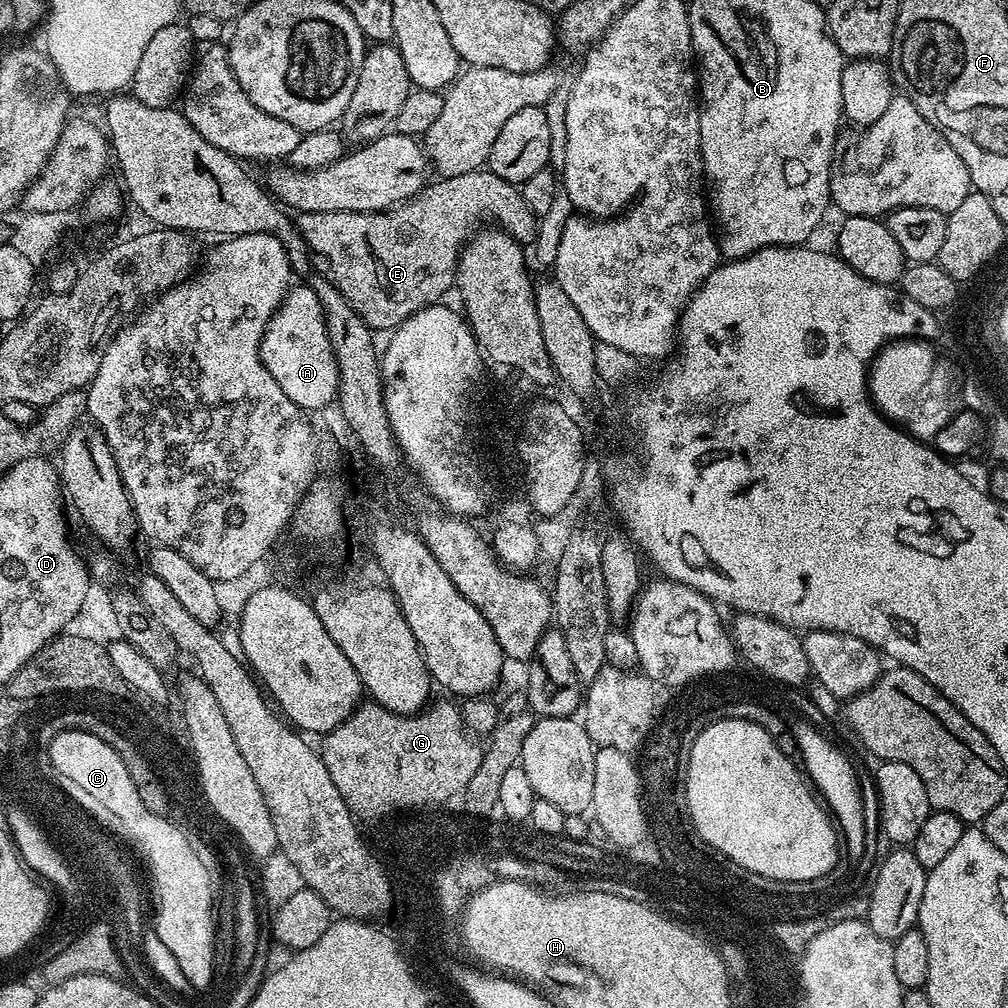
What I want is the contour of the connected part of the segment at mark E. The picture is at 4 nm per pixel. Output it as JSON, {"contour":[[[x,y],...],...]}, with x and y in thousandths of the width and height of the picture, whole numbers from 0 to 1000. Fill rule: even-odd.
{"contour":[[[477,169],[438,176],[434,180],[422,184],[412,196],[381,210],[308,209],[293,215],[293,224],[307,249],[321,254],[327,260],[329,280],[371,329],[391,327],[416,307],[438,299],[438,294],[451,283],[456,251],[481,220],[499,226],[521,244],[527,243],[532,234],[534,216],[526,204],[522,204],[519,189],[513,184],[494,177],[494,173]]]}

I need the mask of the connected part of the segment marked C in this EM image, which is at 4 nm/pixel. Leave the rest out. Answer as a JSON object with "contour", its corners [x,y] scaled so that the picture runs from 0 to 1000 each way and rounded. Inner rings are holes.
{"contour":[[[60,727],[50,736],[49,756],[52,758],[52,764],[60,782],[75,798],[79,797],[83,801],[80,803],[91,813],[103,813],[103,817],[111,817],[115,825],[122,825],[122,830],[135,833],[135,838],[143,841],[143,849],[151,853],[151,861],[146,868],[151,873],[152,883],[155,884],[154,932],[168,942],[169,951],[176,955],[176,965],[188,974],[191,982],[209,981],[211,979],[210,964],[215,963],[214,910],[212,896],[210,897],[212,883],[206,878],[202,853],[196,851],[188,835],[184,835],[183,828],[175,825],[175,821],[167,821],[167,817],[160,817],[159,813],[155,813],[155,810],[147,810],[147,806],[139,802],[139,794],[135,794],[135,786],[131,786],[131,774],[127,774],[127,766],[123,766],[123,758],[119,758],[119,754],[115,754],[115,750],[111,750],[111,746],[107,746],[107,742],[99,738],[99,734],[93,734],[91,730],[84,727]]]}

